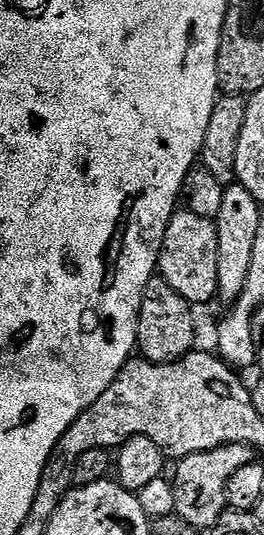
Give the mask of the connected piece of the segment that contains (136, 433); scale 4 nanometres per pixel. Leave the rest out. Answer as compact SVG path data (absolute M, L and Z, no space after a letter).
M193 351L167 365L156 365L143 359L125 361L114 383L110 383L99 399L60 434L59 444L81 445L79 452L89 453L100 449L103 441L116 433L117 446L125 445L132 437L145 437L172 459L210 451L210 439L204 435L202 419L210 413L206 401L208 381L216 375L221 360L215 352L212 353Z

